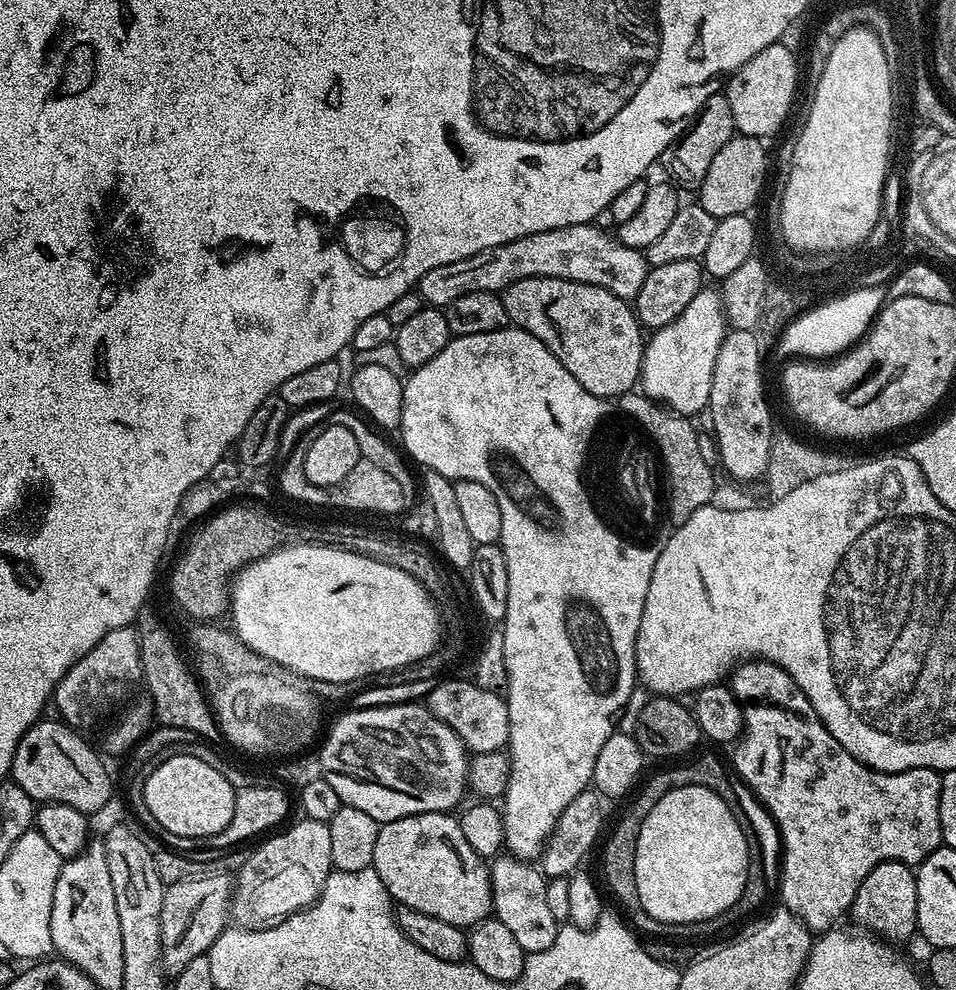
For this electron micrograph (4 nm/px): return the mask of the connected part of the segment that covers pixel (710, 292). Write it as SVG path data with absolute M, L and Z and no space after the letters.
M701 287L700 292L694 294L694 302L690 302L690 306L686 306L686 310L682 310L682 314L674 318L674 322L655 329L647 337L644 361L640 367L638 384L644 395L667 406L673 413L689 418L695 417L695 412L703 413L708 407L710 386L714 382L714 364L718 362L718 352L726 335L726 317L721 293L708 287Z

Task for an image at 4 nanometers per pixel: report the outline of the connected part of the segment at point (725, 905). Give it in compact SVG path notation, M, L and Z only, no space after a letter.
M682 786L670 790L654 802L654 810L646 814L638 834L634 858L634 874L638 886L639 907L658 922L682 924L701 922L722 914L738 902L748 877L748 847L742 826L734 818L730 806L706 786Z

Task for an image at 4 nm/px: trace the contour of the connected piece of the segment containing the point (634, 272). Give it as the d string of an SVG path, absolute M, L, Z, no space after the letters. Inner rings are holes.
M595 223L575 224L569 228L555 228L545 232L535 232L522 238L514 238L514 242L506 242L502 246L494 246L491 250L482 250L462 262L450 262L446 266L434 266L434 270L426 270L418 285L420 299L425 305L445 309L454 298L471 292L503 293L514 282L531 276L546 278L562 278L583 284L602 286L614 295L626 301L631 301L642 290L642 282L648 277L649 263L644 259L644 253L639 248L631 248L623 244L615 235L612 236L602 229L596 228Z

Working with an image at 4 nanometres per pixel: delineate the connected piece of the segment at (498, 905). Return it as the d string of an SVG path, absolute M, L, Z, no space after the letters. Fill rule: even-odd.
M501 854L491 861L490 871L492 873L492 912L495 919L502 922L502 926L510 929L510 934L514 934L518 946L522 946L525 954L537 952L538 950L547 950L554 942L558 922L554 914L550 914L546 906L546 886L548 880L543 872L535 863L519 860L518 857L511 854Z

